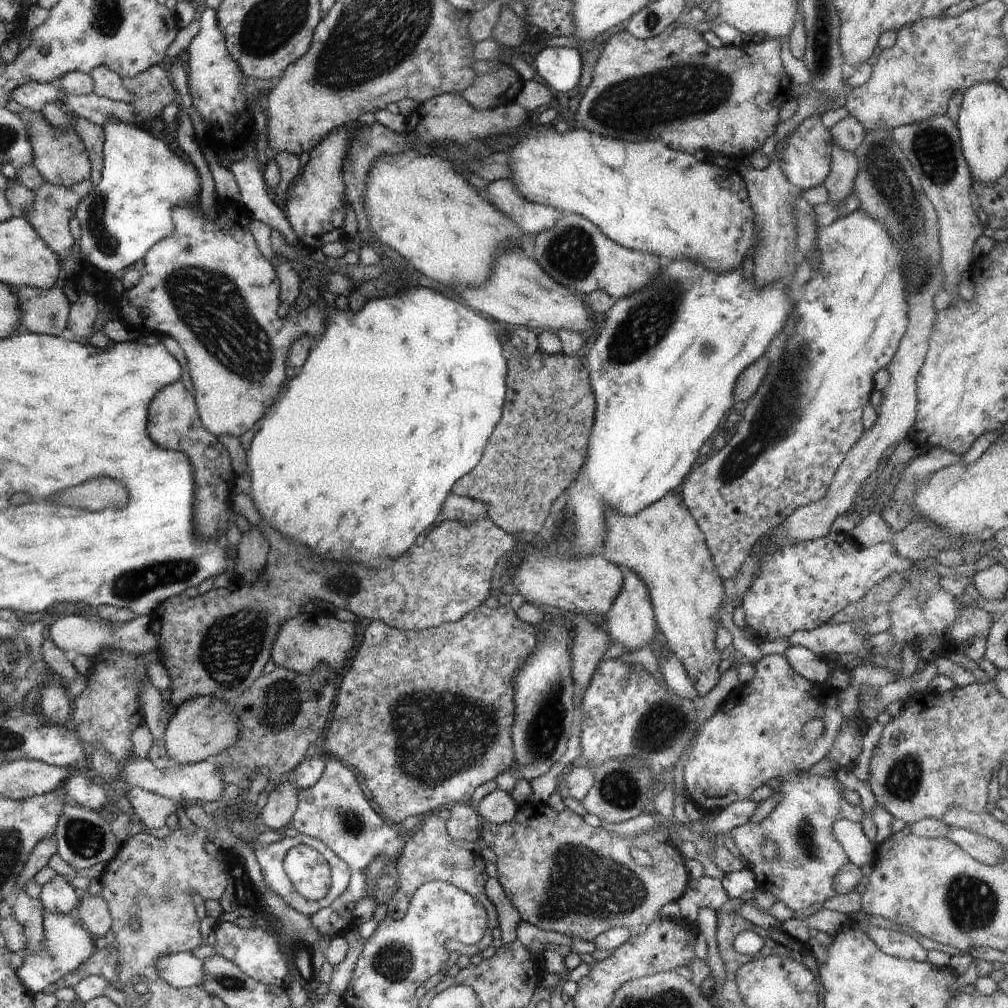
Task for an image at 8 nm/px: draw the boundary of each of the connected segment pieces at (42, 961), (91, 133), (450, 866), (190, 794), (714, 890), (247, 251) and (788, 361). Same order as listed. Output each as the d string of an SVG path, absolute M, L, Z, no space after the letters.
M43 910L43 929L45 939L41 951L26 954L23 966L16 971L18 978L32 995L42 993L63 976L76 972L96 952L96 940L90 936L86 927L82 927L79 918Z
M78 119L73 128L81 138L91 164L91 182L95 185L101 179L103 169L104 129L86 119Z
M437 812L426 814L413 834L409 835L403 852L401 852L400 860L397 862L397 872L399 873L398 888L395 895L392 895L388 901L387 916L395 919L404 918L412 895L423 884L430 881L442 881L449 885L454 885L460 890L466 891L469 895L472 895L484 907L484 910L487 912L486 930L483 937L473 945L465 945L458 939L448 939L444 943L444 948L449 952L449 956L451 956L451 952L457 952L459 955L464 954L470 957L474 954L481 954L485 948L493 945L491 932L499 926L496 909L484 892L484 887L489 876L484 870L485 867L482 861L483 857L480 856L479 852L472 852L452 843L445 820Z
M136 758L124 766L124 773L119 773L120 775L125 776L125 782L130 787L137 786L149 790L177 803L214 802L221 798L225 785L219 766L208 760L189 765L174 764L172 767L157 769L149 759Z
M702 875L698 879L696 888L686 889L677 903L681 918L692 923L696 923L699 908L711 908L717 911L731 904L721 881L708 875Z
M197 197L197 202L192 207L186 209L176 209L173 212L173 219L176 225L175 232L169 235L167 239L157 242L146 254L145 254L145 268L141 273L140 281L137 286L131 289L125 289L119 296L120 302L118 305L113 305L120 314L120 320L128 325L128 328L150 334L160 334L163 336L171 336L182 346L186 358L188 358L188 368L190 370L190 376L192 384L196 390L193 398L196 401L198 409L198 416L203 422L203 427L212 433L215 437L220 434L230 434L230 436L240 436L244 432L248 432L250 428L266 415L266 410L276 402L276 398L280 398L280 388L282 384L286 382L287 374L285 371L287 365L287 354L292 346L292 343L303 336L308 335L318 342L321 335L324 334L327 319L325 308L320 308L316 305L309 306L303 310L295 310L292 314L286 315L284 318L280 318L277 314L278 307L280 306L279 299L279 278L275 268L269 260L269 254L263 255L262 251L258 248L255 238L248 228L242 228L242 224L238 220L232 222L232 217L228 210L218 208L216 212L215 220L208 222L204 217L202 210L198 204L200 197Z
M858 207L853 213L846 217L836 219L831 225L825 226L818 231L819 255L821 258L821 270L813 274L812 278L796 292L793 309L787 316L783 330L768 345L766 355L770 368L766 370L764 382L760 383L758 390L752 398L745 403L742 412L742 420L738 424L736 434L724 445L721 450L714 451L708 456L698 469L683 480L682 499L684 505L692 518L697 522L698 528L704 533L705 543L710 551L713 563L716 565L717 573L725 580L734 579L740 572L742 565L747 561L755 543L764 534L777 527L791 512L805 507L806 505L820 502L828 492L834 475L844 460L847 452L863 438L863 412L869 405L869 398L875 390L875 374L880 369L886 369L892 357L896 354L899 342L907 331L909 304L906 298L906 285L903 275L903 258L901 250L890 236L889 230L885 228L882 221L876 221L864 209Z

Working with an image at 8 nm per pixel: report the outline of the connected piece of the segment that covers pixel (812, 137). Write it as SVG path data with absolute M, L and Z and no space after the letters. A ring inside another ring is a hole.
M812 115L804 119L786 140L781 155L781 167L794 189L803 191L822 186L831 171L831 150L833 148L831 147L831 134L822 124L821 117Z

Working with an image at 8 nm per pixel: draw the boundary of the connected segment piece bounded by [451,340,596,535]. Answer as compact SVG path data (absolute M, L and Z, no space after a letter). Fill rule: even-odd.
M502 340L502 344L508 367L502 416L488 439L478 466L458 480L451 492L459 497L485 502L489 506L488 518L508 534L541 534L547 527L555 503L571 482L577 479L580 467L584 464L589 434L595 420L595 394L590 386L587 369L578 357L564 352L551 355L540 350L523 355L510 342ZM495 464L498 464L496 466L499 466L499 470L502 468L502 484L490 484L486 480L486 470L490 470L490 466L494 468Z

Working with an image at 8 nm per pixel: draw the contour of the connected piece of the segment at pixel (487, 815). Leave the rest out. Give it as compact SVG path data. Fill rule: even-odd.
M497 789L486 795L475 808L489 822L504 824L515 817L519 803L516 803L507 792Z

